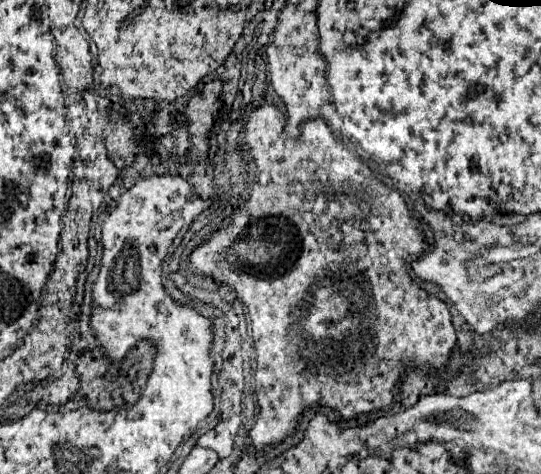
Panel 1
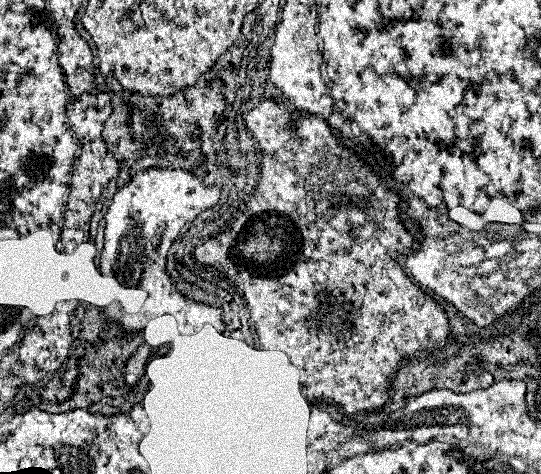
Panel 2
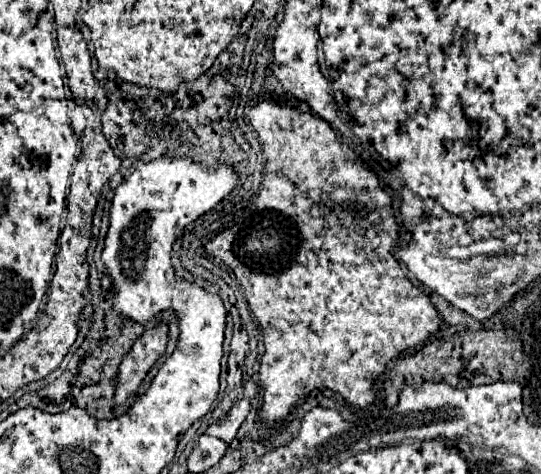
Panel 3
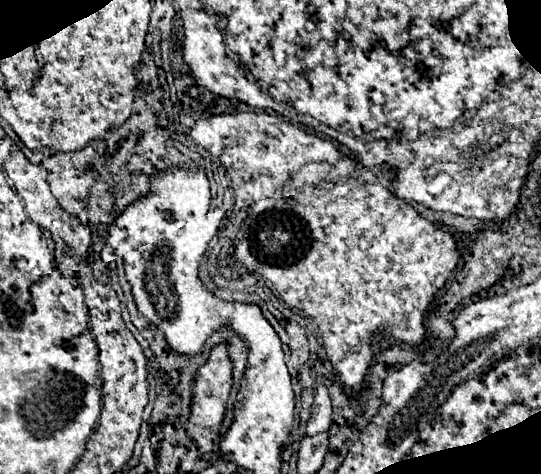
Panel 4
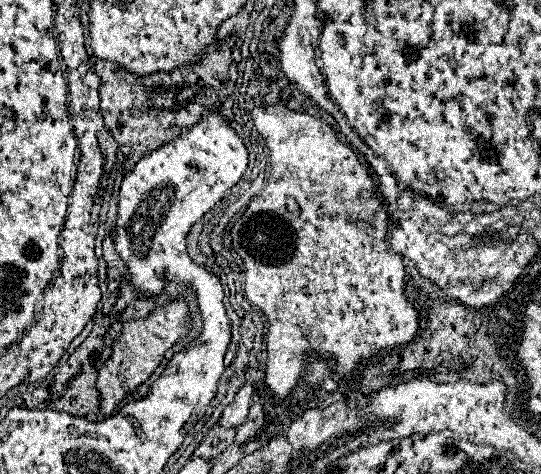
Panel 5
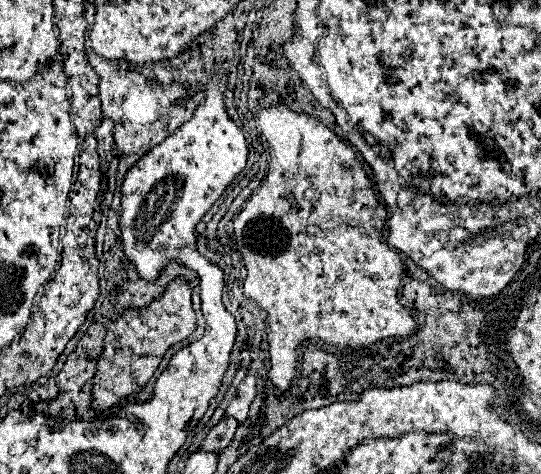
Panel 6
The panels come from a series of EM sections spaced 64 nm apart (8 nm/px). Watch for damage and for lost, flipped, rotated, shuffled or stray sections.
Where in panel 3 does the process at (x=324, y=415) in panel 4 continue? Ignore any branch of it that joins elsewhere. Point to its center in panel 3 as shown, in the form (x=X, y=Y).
(x=226, y=428)

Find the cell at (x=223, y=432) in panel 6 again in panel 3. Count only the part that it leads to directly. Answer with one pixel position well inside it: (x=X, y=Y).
(x=209, y=451)

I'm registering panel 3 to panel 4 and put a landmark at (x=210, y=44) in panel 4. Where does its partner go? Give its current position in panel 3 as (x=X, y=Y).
(x=305, y=38)

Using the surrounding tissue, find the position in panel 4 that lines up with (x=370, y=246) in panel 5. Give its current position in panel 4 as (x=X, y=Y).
(x=375, y=202)

